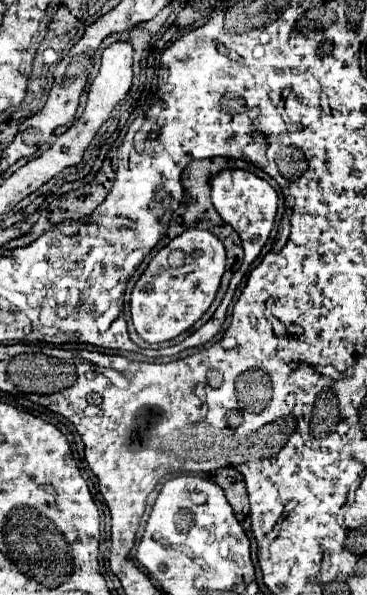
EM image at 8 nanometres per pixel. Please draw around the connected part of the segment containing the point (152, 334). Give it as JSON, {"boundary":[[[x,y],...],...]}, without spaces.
{"boundary":[[[190,228],[166,244],[138,278],[130,314],[138,336],[148,344],[172,340],[186,332],[210,308],[224,274],[224,246],[208,230]]]}

